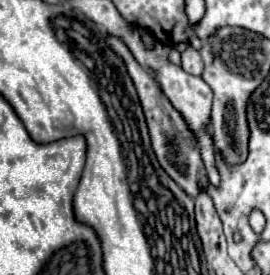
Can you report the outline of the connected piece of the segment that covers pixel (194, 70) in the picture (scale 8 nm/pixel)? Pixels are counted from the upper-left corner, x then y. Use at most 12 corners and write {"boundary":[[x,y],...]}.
{"boundary":[[193,46],[181,52],[185,72],[199,76],[203,60]]}

